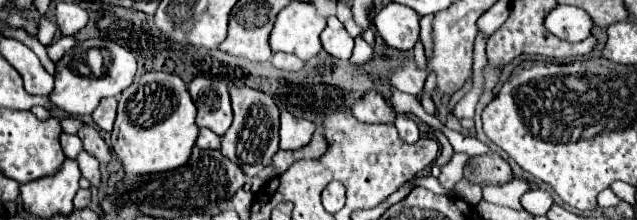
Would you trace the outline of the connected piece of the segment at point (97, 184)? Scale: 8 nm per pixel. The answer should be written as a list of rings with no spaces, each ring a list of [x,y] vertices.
[[[81,152],[79,158],[77,158],[77,162],[79,162],[81,174],[91,182],[93,188],[99,190],[99,188],[101,188],[101,174],[99,174],[99,164],[97,164],[97,160],[93,160],[93,156],[89,156],[87,152]]]

